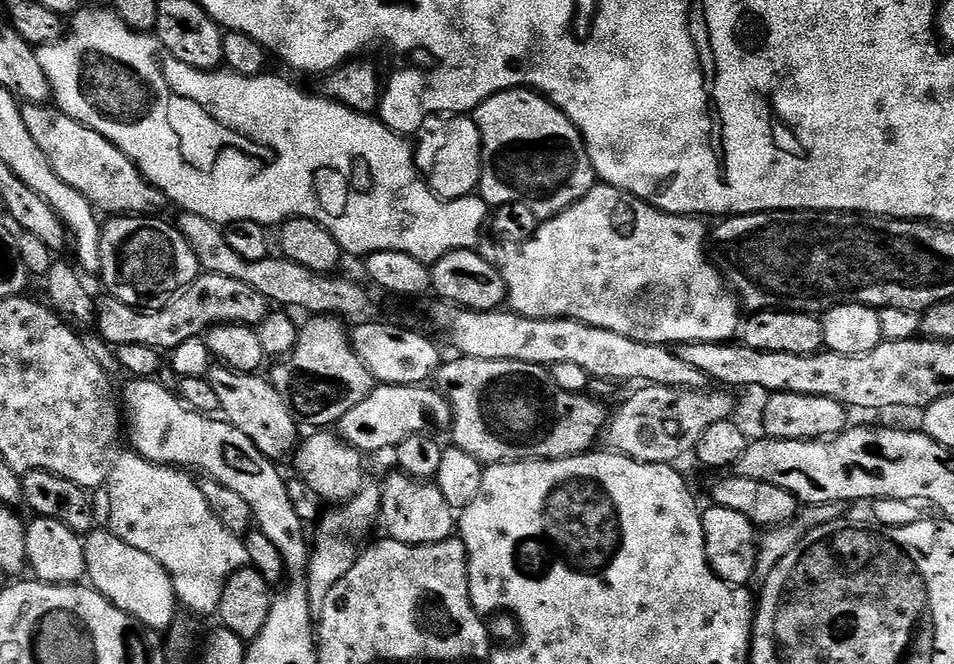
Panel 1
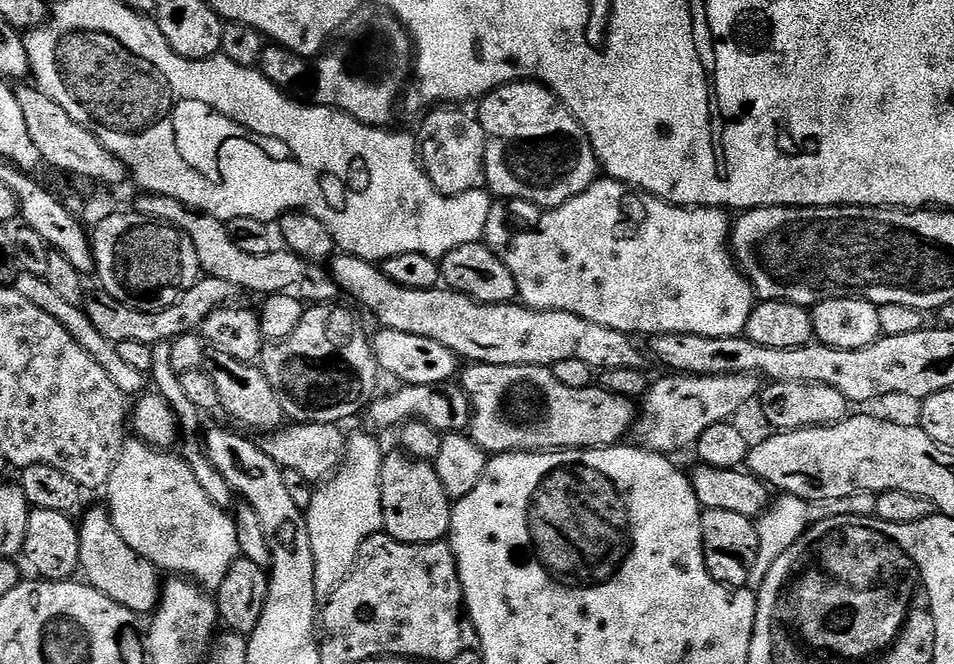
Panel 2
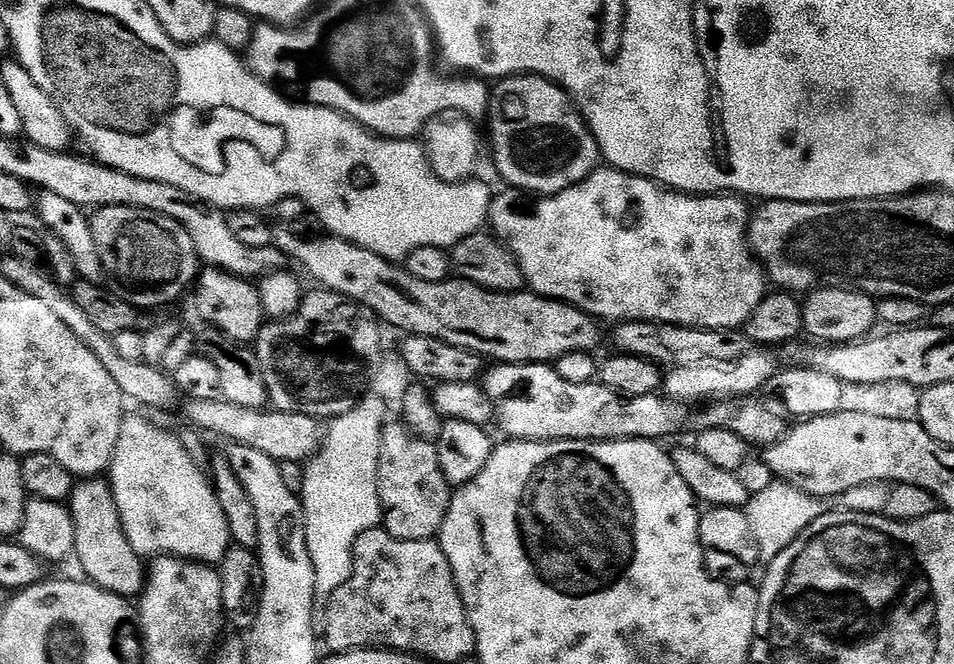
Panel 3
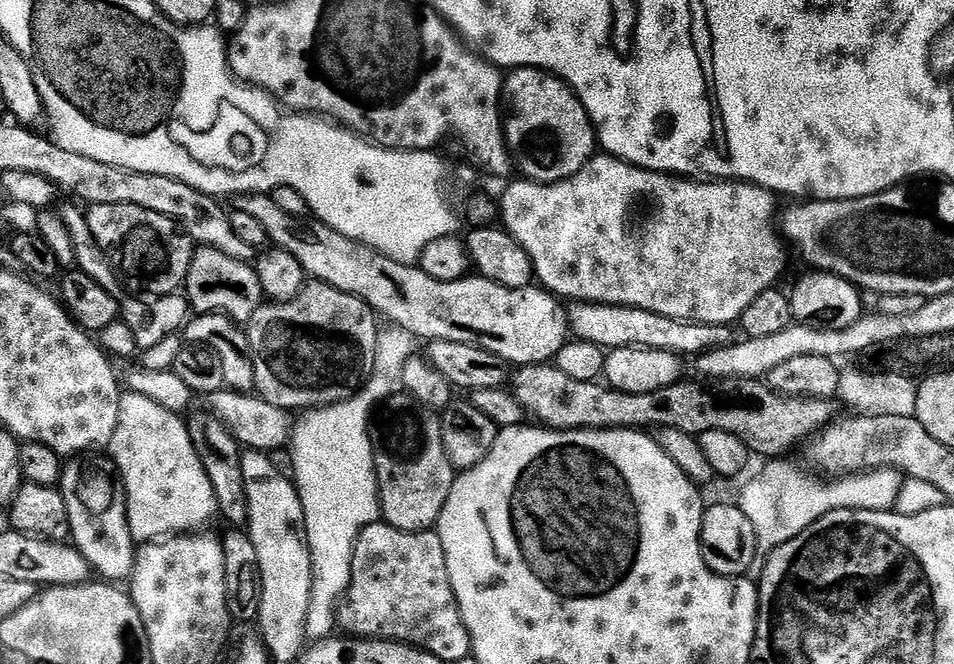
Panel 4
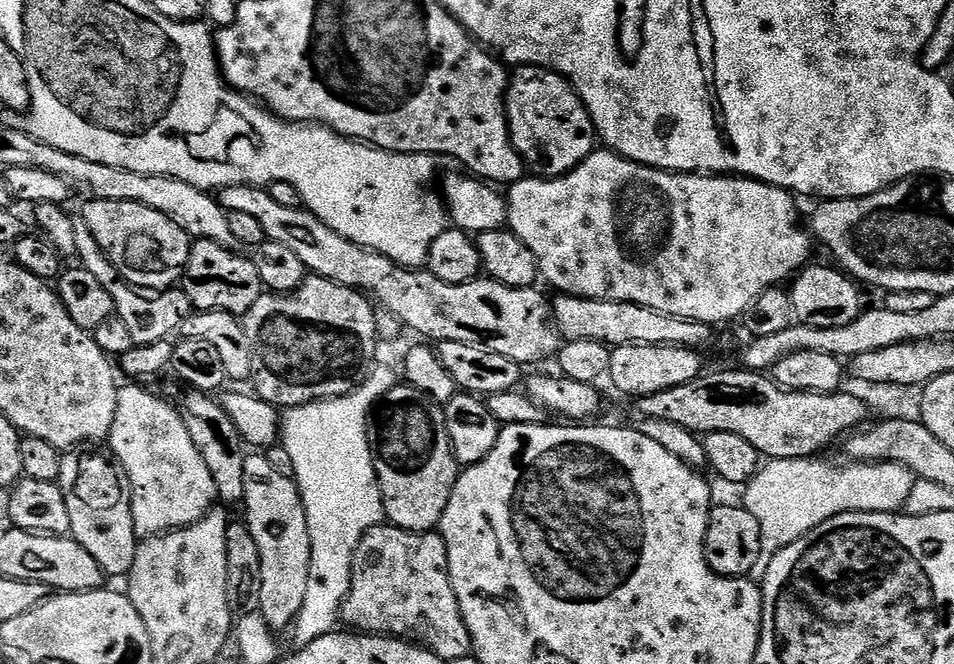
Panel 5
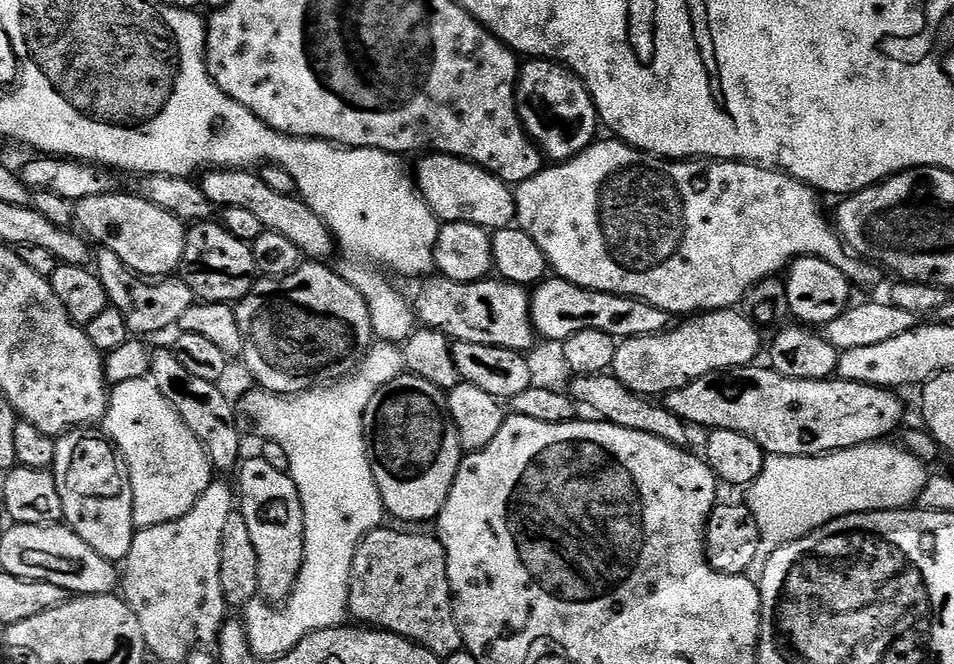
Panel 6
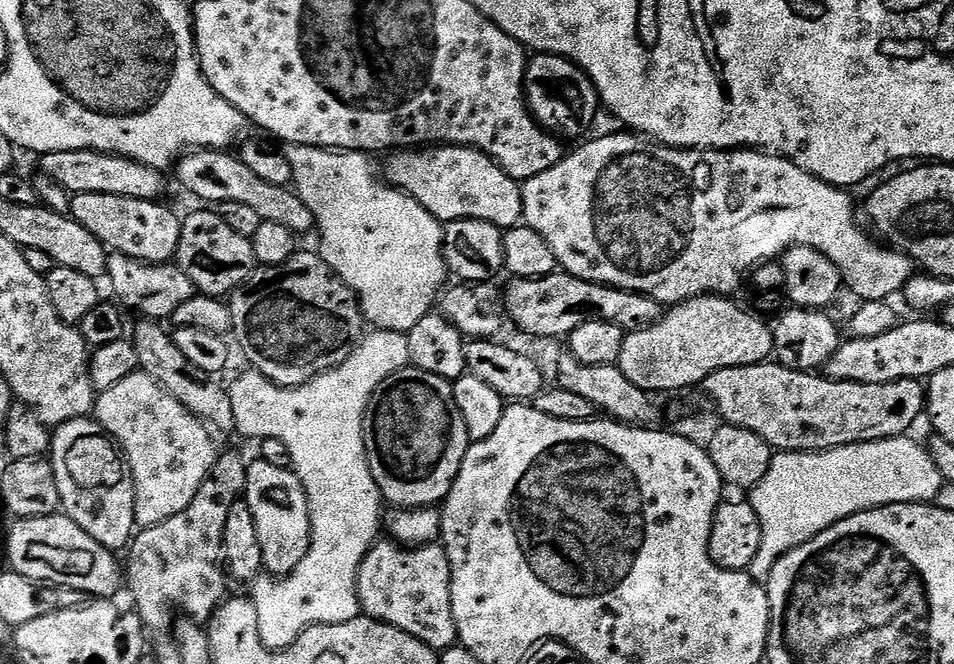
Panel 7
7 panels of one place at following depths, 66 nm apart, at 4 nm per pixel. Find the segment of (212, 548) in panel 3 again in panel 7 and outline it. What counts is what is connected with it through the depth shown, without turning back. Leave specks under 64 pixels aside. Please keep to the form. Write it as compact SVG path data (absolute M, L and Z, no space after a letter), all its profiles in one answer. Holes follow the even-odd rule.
M139 370L130 378L122 378L118 386L110 386L110 390L95 397L94 419L122 449L123 459L134 482L134 514L141 529L158 526L159 523L185 511L216 464L218 447L216 448L215 442L212 441L213 433L209 425L199 420L190 410L186 410L186 406L175 400L158 381L151 380L146 373Z

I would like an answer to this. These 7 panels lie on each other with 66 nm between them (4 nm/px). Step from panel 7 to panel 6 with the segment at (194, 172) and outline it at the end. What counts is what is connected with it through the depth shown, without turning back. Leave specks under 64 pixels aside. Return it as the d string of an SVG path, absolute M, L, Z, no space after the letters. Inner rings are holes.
M222 168L205 171L199 177L198 183L206 194L209 204L220 210L230 206L250 210L262 221L265 230L276 232L282 238L290 238L290 242L294 242L294 246L298 246L300 253L309 261L327 261L332 248L334 252L334 237L332 231L324 225L324 219L314 214L314 210L310 210L310 206L296 196L278 194L278 190L274 190L265 182L263 175L252 170Z

